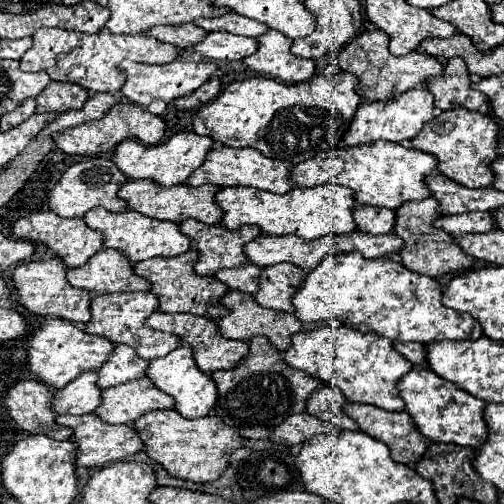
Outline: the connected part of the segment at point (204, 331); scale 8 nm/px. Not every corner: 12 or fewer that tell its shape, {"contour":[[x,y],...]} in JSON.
{"contour":[[155,311],[153,329],[179,335],[205,373],[247,357],[247,341],[227,339],[209,317]]}

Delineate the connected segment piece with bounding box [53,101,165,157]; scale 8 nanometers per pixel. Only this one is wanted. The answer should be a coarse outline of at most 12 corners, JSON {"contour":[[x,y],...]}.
{"contour":[[131,101],[53,133],[69,155],[109,153],[125,139],[155,145],[165,121]]}

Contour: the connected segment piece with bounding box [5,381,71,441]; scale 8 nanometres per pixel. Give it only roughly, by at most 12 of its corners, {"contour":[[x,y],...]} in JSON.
{"contour":[[19,381],[5,407],[29,433],[71,439],[71,429],[55,425],[55,389],[41,381]]}

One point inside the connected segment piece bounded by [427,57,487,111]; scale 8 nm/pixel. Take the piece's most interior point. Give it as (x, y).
(454, 88)

